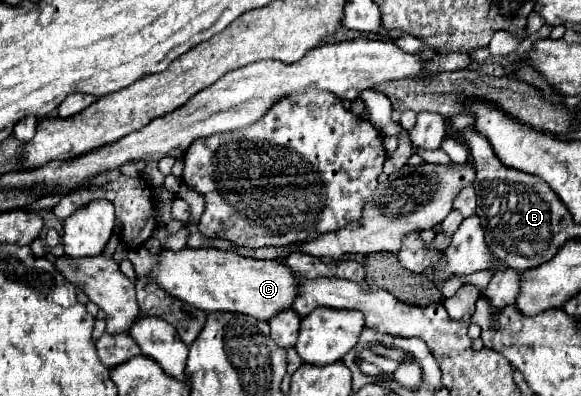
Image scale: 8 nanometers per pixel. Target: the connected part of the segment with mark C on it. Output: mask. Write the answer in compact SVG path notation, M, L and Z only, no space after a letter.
M146 248L130 250L128 258L136 278L148 278L170 296L204 312L240 312L258 320L270 320L278 310L290 308L296 296L294 272L278 260L244 258L218 248L182 248L178 252L162 248L152 254Z

